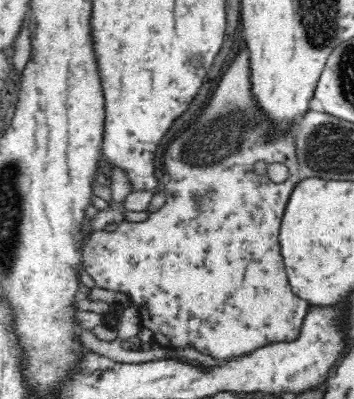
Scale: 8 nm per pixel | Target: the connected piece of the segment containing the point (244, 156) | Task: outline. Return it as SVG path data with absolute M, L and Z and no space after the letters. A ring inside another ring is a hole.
M247 49L237 55L237 59L231 63L227 73L221 77L219 87L215 89L209 107L205 107L203 115L187 129L183 131L167 149L163 157L165 173L169 177L167 184L163 185L162 190L167 193L165 204L157 211L151 213L147 220L143 222L121 222L115 231L101 230L92 232L87 239L87 243L81 249L81 266L86 268L87 274L93 278L96 286L126 293L132 300L133 306L140 313L141 327L150 329L154 333L153 340L161 347L166 349L195 349L199 354L209 355L215 359L230 360L239 356L249 355L259 347L267 347L273 343L287 342L300 337L303 320L311 306L303 299L298 298L291 288L289 275L283 267L283 257L281 257L281 248L279 241L279 231L281 219L289 201L291 191L295 183L302 179L297 163L295 140L293 133L277 136L267 140L265 133L271 127L271 122L263 110L257 106L255 98L251 96L251 78L249 78L249 52ZM263 161L266 164L266 175L260 175L255 170L255 163Z

